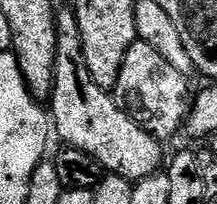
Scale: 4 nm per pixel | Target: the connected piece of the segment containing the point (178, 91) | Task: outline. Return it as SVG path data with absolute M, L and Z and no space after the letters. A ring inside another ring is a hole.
M138 40L130 52L126 52L126 60L122 60L114 97L142 129L158 139L167 140L185 129L190 109L188 81L189 75L178 72L178 68L169 64L155 48Z

